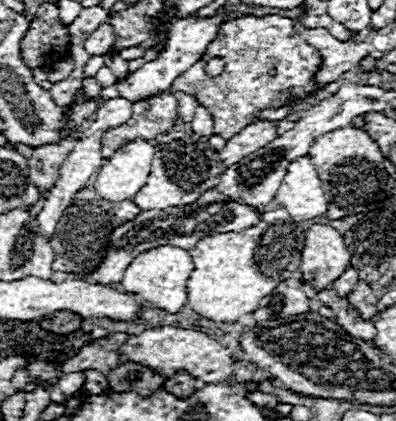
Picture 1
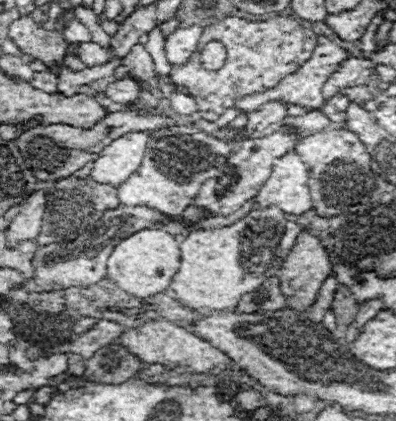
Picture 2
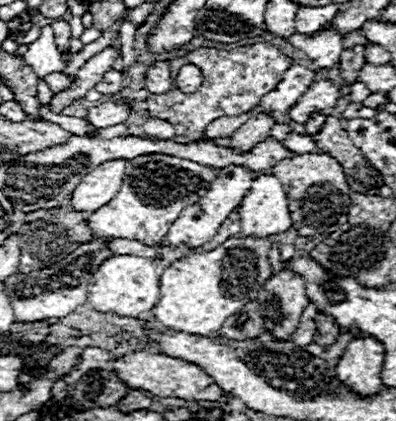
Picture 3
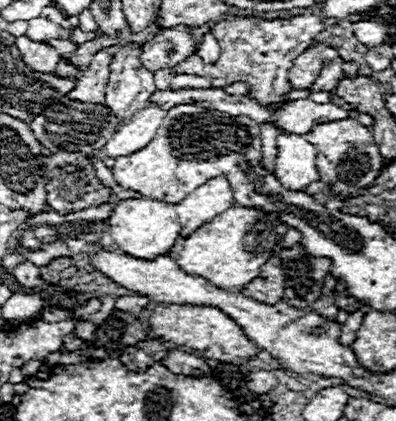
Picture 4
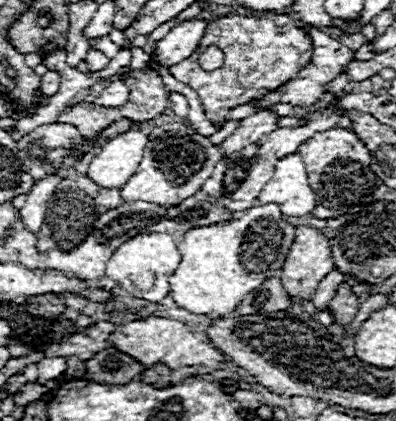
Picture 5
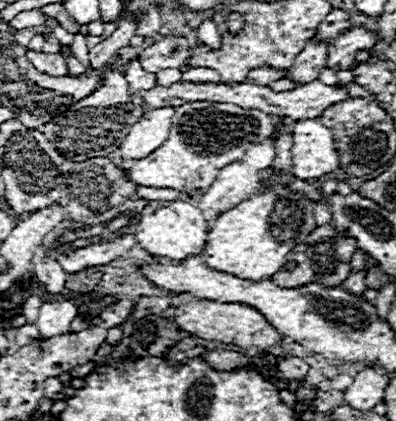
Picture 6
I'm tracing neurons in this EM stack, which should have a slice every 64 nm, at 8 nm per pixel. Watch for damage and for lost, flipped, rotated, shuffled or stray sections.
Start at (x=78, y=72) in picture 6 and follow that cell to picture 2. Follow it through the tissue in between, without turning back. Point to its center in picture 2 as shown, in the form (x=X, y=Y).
(x=49, y=47)

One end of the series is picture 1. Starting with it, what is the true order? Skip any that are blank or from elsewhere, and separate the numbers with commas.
1, 5, 2, 3, 6, 4

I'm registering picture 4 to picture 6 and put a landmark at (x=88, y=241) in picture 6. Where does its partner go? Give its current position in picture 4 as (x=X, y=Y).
(x=64, y=236)

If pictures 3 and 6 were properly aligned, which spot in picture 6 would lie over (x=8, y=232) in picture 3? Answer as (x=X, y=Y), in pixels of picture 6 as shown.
(x=57, y=184)

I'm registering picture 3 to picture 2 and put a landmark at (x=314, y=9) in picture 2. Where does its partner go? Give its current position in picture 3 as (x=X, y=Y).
(x=287, y=31)

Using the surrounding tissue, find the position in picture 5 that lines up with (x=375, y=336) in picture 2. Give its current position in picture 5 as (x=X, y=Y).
(x=375, y=336)

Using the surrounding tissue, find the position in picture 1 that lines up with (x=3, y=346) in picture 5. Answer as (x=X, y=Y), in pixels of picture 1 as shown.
(x=23, y=362)

